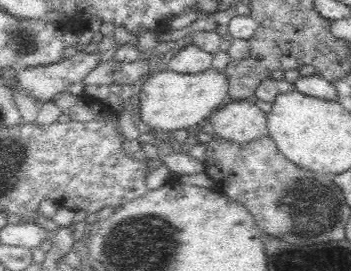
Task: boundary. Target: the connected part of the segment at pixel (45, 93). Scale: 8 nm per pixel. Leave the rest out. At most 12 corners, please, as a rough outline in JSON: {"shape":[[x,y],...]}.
{"shape":[[97,51],[22,69],[16,88],[51,101],[100,65]]}

